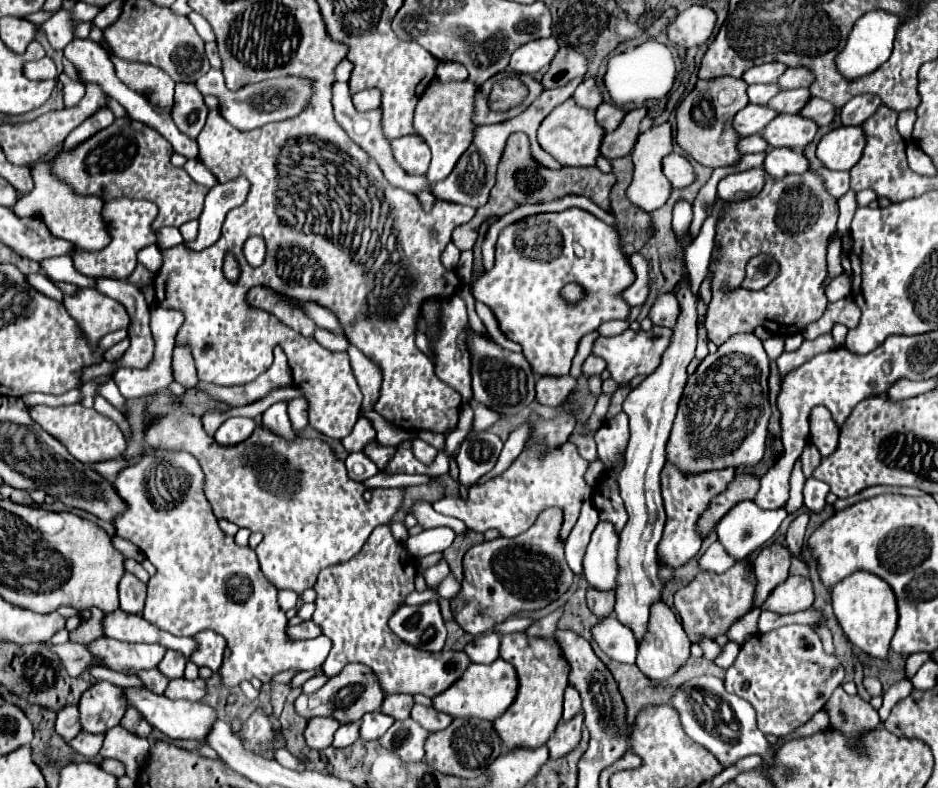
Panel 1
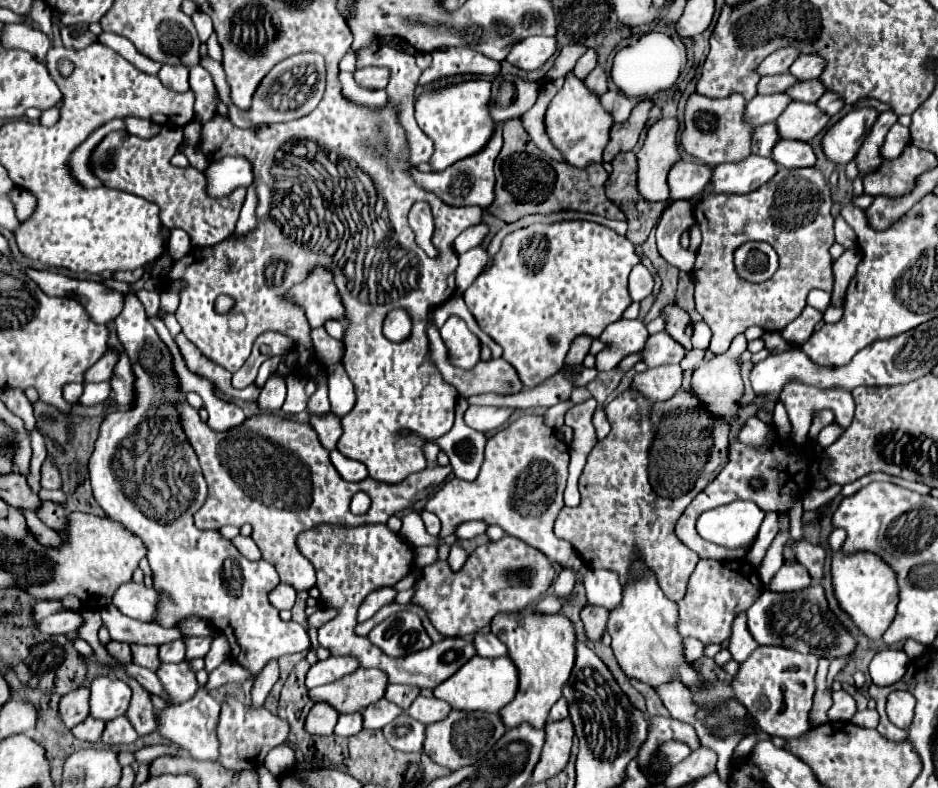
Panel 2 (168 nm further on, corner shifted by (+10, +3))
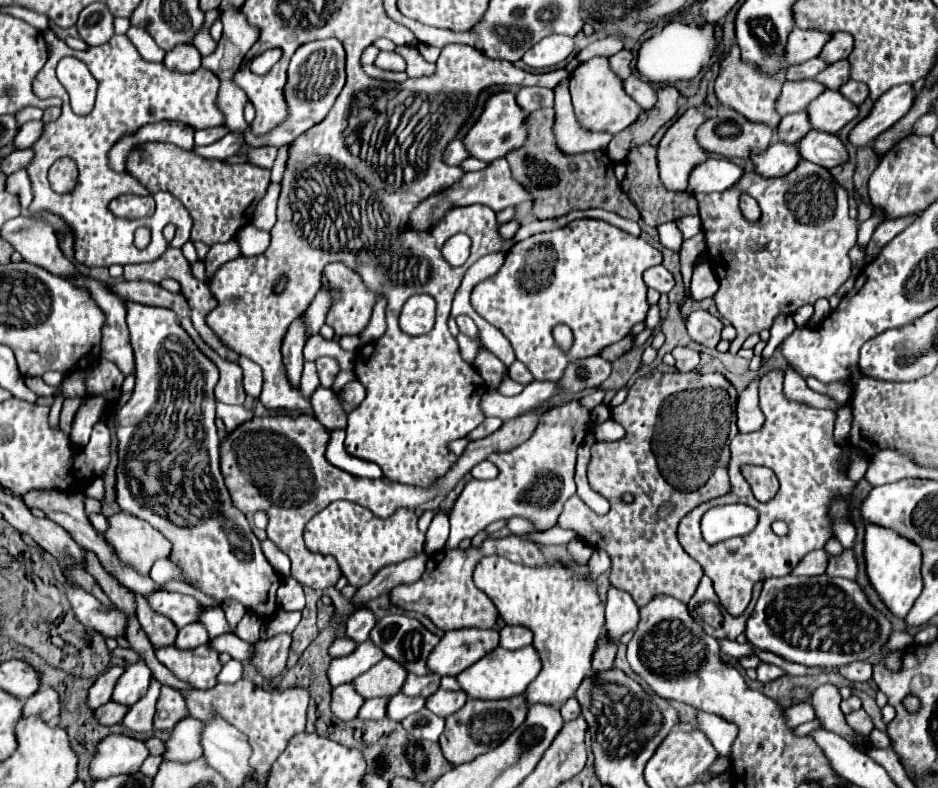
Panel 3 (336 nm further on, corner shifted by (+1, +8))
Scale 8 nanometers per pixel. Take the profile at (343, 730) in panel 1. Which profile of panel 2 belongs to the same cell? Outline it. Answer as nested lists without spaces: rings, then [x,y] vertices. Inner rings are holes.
[[[361,712],[359,714],[341,714],[335,726],[337,736],[353,736],[361,730]]]

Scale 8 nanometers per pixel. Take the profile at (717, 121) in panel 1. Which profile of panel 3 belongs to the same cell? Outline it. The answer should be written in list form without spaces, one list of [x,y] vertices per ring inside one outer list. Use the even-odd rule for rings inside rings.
[[[720,105],[714,117],[710,117],[696,133],[702,149],[714,155],[722,155],[726,159],[748,159],[750,155],[762,153],[770,145],[772,135],[774,131],[770,127],[750,123],[746,117],[724,105]],[[724,123],[732,125],[730,135],[718,135],[718,127]]]

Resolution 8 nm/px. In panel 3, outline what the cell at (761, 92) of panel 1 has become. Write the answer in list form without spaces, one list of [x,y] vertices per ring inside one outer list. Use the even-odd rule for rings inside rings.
[[[820,57],[816,59],[810,59],[806,63],[800,63],[800,65],[792,65],[786,73],[786,79],[790,81],[798,81],[798,79],[814,79],[822,69],[826,69],[828,63]]]

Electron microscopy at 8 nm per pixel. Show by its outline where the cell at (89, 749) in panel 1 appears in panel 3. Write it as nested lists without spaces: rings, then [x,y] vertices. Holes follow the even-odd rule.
[[[108,701],[106,705],[102,705],[102,707],[96,709],[96,719],[98,719],[102,725],[116,725],[116,723],[122,721],[122,717],[126,715],[126,711],[128,711],[126,705]]]

